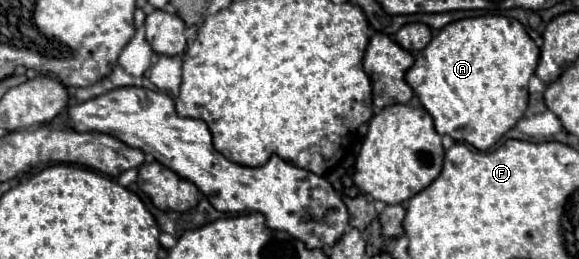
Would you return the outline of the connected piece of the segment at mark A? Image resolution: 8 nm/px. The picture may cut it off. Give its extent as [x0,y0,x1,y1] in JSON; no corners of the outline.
[405,16,539,150]

